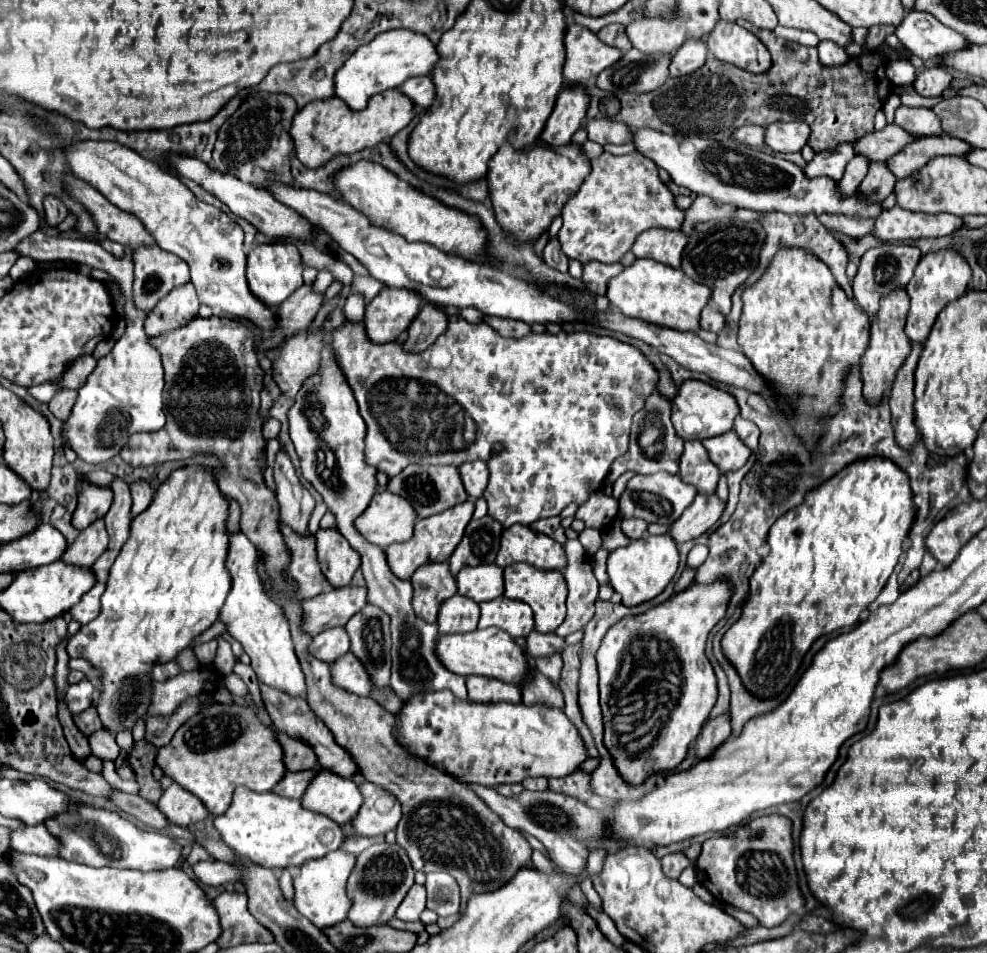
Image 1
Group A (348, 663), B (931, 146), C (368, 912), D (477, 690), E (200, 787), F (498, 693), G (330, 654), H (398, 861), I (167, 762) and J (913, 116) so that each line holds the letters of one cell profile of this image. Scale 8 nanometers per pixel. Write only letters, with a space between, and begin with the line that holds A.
A
B
C H
D F
E I
G
J

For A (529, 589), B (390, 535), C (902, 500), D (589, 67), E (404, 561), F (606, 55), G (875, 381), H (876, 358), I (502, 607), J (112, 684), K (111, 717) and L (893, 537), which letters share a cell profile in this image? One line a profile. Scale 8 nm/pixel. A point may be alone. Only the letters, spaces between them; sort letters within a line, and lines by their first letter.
A
B
C L
D F
E
G H
I
J K

